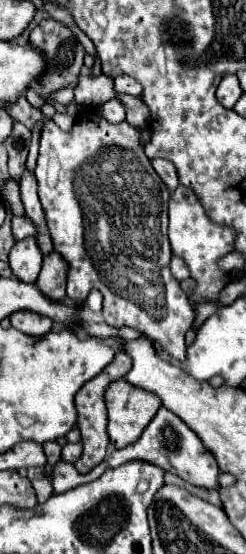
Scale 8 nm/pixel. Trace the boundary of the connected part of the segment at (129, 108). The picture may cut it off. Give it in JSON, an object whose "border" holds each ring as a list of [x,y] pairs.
{"border":[[[117,94],[116,98],[126,105],[126,121],[138,129],[144,129],[144,125],[148,123],[148,117],[150,117],[146,103],[141,98],[128,94]]]}

